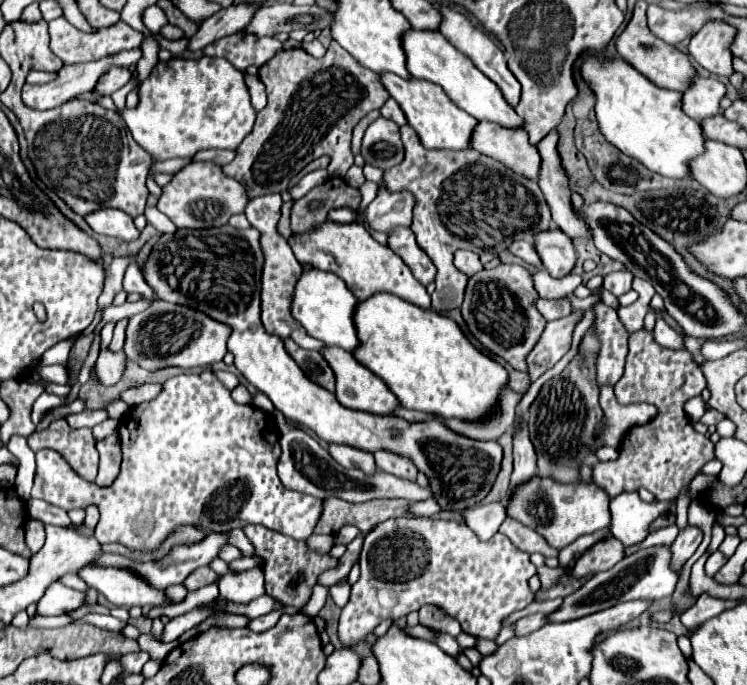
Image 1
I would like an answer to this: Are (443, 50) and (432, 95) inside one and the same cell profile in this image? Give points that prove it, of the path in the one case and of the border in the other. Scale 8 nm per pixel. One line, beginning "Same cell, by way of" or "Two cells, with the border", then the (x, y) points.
Two cells, with the border (413, 77), (441, 86), (446, 96), (458, 108), (465, 110), (470, 116), (479, 121)

